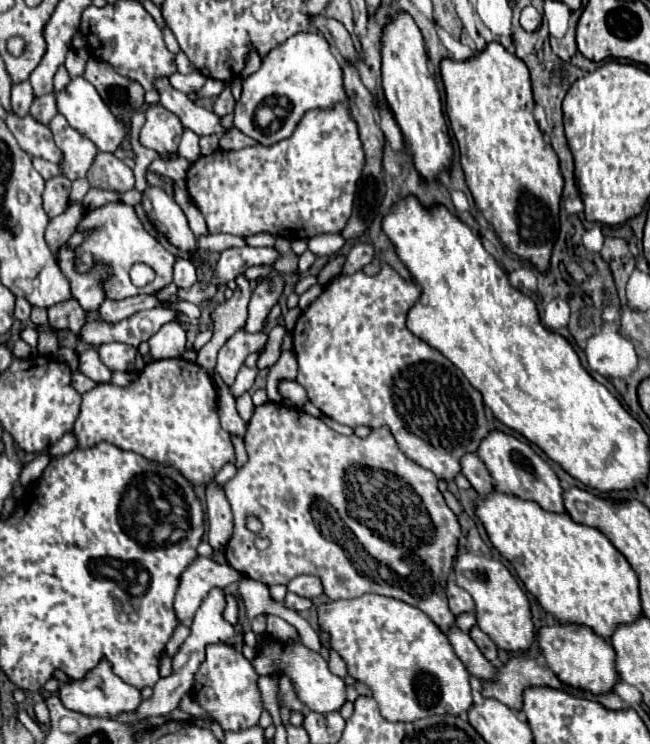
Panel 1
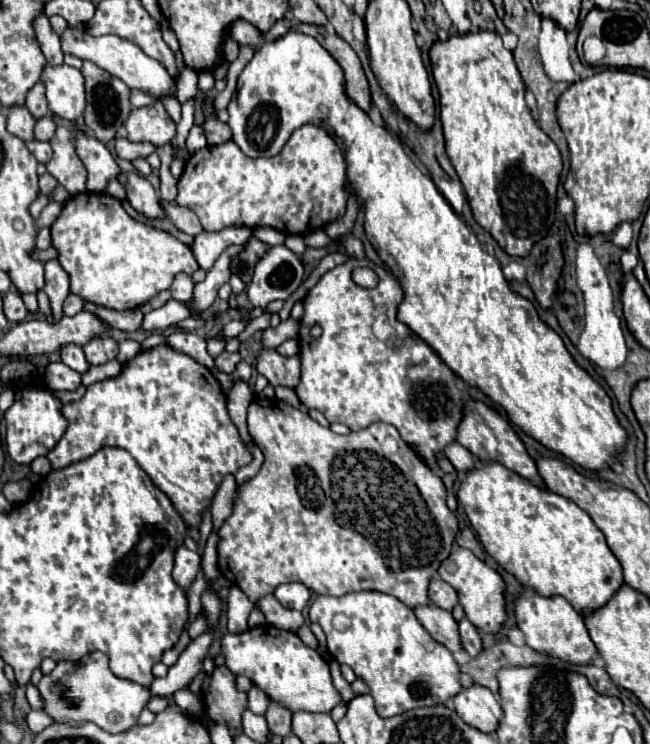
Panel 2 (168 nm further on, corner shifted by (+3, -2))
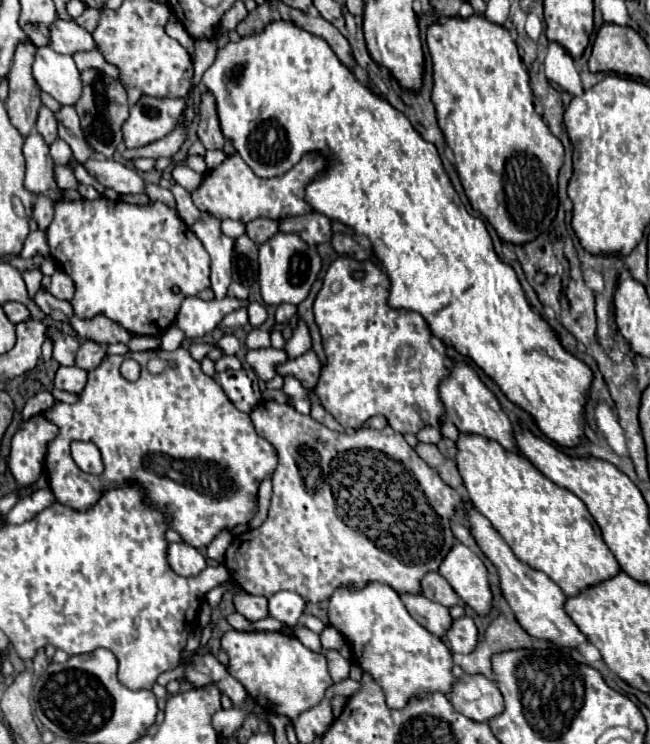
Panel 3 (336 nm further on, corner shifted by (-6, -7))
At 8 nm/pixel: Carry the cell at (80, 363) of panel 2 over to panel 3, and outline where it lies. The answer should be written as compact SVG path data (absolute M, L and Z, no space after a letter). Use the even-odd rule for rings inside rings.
M46 327L46 337L52 339L52 343L54 343L52 357L60 365L74 365L74 353L76 353L76 347L78 347L76 337L66 335L56 327Z

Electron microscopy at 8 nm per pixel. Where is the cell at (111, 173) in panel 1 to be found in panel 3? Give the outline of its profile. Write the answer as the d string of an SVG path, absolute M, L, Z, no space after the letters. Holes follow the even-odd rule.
M62 105L60 111L54 113L58 121L58 137L64 139L70 147L78 163L84 163L90 159L92 151L88 151L88 143L84 143L84 133L80 131L80 119L72 105Z

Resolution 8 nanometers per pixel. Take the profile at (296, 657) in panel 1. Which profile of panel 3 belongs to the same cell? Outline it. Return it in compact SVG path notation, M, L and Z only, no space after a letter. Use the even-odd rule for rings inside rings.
M232 629L224 633L222 647L230 657L230 675L244 685L246 693L266 713L286 715L290 721L296 721L300 713L320 703L332 685L326 657L306 649L294 635Z

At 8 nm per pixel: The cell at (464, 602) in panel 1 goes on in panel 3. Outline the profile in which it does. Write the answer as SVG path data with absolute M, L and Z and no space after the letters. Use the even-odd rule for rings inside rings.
M426 573L422 579L420 579L420 591L424 593L424 597L444 605L444 607L454 607L458 603L458 595L452 591L450 583L438 575L438 573Z

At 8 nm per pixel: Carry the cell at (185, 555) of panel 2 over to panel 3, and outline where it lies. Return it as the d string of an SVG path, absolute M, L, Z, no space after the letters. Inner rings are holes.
M170 543L166 549L168 563L174 563L174 571L182 577L198 575L206 567L206 559L198 553L198 549L188 547L186 543Z

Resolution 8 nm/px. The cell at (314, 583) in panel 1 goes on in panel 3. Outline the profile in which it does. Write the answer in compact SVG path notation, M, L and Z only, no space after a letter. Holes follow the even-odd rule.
M278 591L268 599L268 615L294 627L304 613L304 599L292 591Z

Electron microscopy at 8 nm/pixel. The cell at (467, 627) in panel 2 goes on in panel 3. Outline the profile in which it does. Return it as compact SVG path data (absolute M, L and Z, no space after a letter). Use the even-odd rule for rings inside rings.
M464 615L460 619L454 619L448 633L446 633L446 639L450 643L450 649L456 653L468 653L472 651L472 647L476 647L476 639L478 639L478 631L476 631L476 625L474 621Z

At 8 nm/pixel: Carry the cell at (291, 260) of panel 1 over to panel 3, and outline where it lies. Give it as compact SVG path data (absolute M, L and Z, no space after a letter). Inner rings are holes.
M248 235L236 237L232 279L250 287L258 279L258 245Z

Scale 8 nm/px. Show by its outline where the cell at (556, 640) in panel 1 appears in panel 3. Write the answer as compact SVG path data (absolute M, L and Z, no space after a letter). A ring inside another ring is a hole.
M470 507L470 511L468 511L468 529L470 529L472 537L476 539L478 547L482 549L482 553L498 569L502 595L508 601L510 609L514 611L516 621L524 627L524 631L528 631L528 635L552 641L560 647L576 647L576 645L586 641L582 631L572 623L572 619L564 611L566 595L562 593L562 589L548 575L544 575L542 571L536 571L536 569L528 567L526 563L518 561L514 557L512 549L500 537L500 533L492 527L492 523L480 511L476 511L474 507Z

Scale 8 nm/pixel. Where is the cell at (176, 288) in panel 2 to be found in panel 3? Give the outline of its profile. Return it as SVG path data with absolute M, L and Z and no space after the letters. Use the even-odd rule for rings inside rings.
M186 297L176 317L176 325L186 333L186 337L198 339L214 331L214 327L222 321L224 315L242 307L248 307L246 299L224 297L220 301L202 301L198 297Z

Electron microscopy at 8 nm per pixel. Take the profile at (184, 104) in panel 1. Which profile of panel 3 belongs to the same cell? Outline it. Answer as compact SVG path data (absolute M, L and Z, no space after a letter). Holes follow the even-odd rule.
M56 17L56 21L50 25L48 47L52 47L58 53L72 55L76 51L92 51L92 49L96 49L96 43L94 43L92 35L88 31L84 31L82 27L78 27L76 23Z

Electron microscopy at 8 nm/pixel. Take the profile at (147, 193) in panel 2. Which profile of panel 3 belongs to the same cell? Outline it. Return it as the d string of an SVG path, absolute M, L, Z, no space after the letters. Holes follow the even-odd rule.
M90 157L84 167L88 169L88 173L102 183L104 187L114 189L120 195L126 193L142 193L144 191L144 181L140 179L140 175L134 169L128 169L122 163L116 163L112 159L94 159Z

